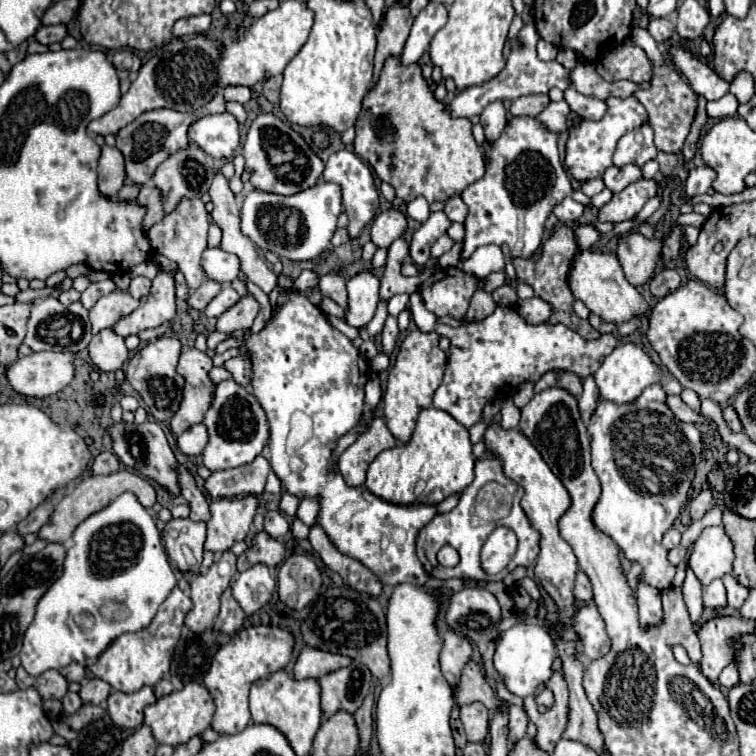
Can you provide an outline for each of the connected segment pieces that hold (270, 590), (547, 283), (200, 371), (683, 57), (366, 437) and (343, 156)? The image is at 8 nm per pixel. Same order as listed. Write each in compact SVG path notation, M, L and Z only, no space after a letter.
M256 564L250 570L240 572L240 576L232 584L232 594L248 616L264 608L274 592L276 580L272 576L272 570L264 564Z
M560 226L552 234L552 238L544 242L542 254L540 254L540 258L536 262L534 260L524 260L524 258L516 258L514 260L514 268L516 268L516 274L518 274L518 282L526 282L528 286L532 286L534 292L536 292L536 296L542 298L544 302L548 302L552 306L552 316L548 318L548 324L564 324L564 326L576 330L584 340L596 340L600 336L600 332L596 332L590 326L588 320L582 320L578 316L574 318L574 312L572 312L574 296L572 296L570 284L568 284L568 268L572 266L572 260L576 258L578 252L580 252L580 248L578 248L574 230L568 228L568 226Z
M198 348L184 350L178 362L178 374L184 378L180 410L170 420L174 434L182 434L192 424L200 424L206 410L212 404L216 384L210 380L208 372L212 370L212 358Z
M676 46L670 48L670 54L672 54L676 70L680 70L690 80L696 94L704 96L706 100L720 100L724 94L728 94L730 84L718 78L716 72L708 64L698 60L694 54L684 52Z
M374 418L370 428L352 444L348 446L340 460L338 460L338 468L340 474L344 476L348 486L362 486L366 480L366 470L370 466L370 462L384 450L394 448L396 440L390 434L390 430L386 428L386 422L382 418Z
M338 150L338 152L330 154L322 178L326 182L336 182L342 188L342 206L350 220L348 232L350 232L350 238L356 238L360 234L360 230L374 218L374 214L378 210L378 190L374 186L370 168L358 158L358 154L354 154L350 150Z

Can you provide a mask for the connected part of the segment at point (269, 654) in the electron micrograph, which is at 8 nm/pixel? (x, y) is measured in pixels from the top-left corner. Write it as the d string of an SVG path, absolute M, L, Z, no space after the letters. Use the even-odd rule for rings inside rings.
M250 626L242 628L226 646L222 646L216 652L210 670L204 678L204 686L208 688L216 704L212 730L216 730L218 734L238 734L250 724L250 710L248 710L250 686L256 680L276 670L282 670L292 656L292 644L294 638L286 630L272 626Z

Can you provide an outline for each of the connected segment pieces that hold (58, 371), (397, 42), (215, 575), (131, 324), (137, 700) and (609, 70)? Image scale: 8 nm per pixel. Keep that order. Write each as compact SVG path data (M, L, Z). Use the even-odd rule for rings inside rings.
M32 352L6 366L14 392L44 398L60 392L74 378L74 358L68 352Z
M396 2L388 10L384 26L378 30L378 48L376 48L376 58L374 58L374 80L370 86L376 86L376 78L380 76L380 70L384 66L386 58L402 54L410 26L412 26L412 16L408 12L408 6L400 6Z
M226 550L210 568L206 574L192 578L192 602L194 608L186 614L186 626L194 634L202 634L204 630L212 628L218 608L220 608L220 594L230 586L230 582L236 578L236 556ZM224 560L224 574L220 574L220 562Z
M160 270L152 282L150 294L140 298L140 306L112 326L114 334L126 338L146 328L158 328L164 322L170 322L176 316L174 300L174 278L166 270Z
M142 688L138 692L112 692L108 698L108 714L112 722L120 728L138 728L142 726L144 708L156 702L152 688Z
M620 44L598 62L598 72L608 82L614 80L650 82L652 64L640 46Z

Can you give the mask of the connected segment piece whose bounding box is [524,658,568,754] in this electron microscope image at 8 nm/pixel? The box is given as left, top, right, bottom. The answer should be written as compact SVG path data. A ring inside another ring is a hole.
M560 658L554 662L554 676L546 682L546 688L554 692L554 704L546 712L538 712L534 696L524 698L524 708L530 718L530 722L536 724L536 736L532 738L536 746L540 746L544 752L552 754L556 742L562 738L566 724L568 724L568 688L560 672Z

